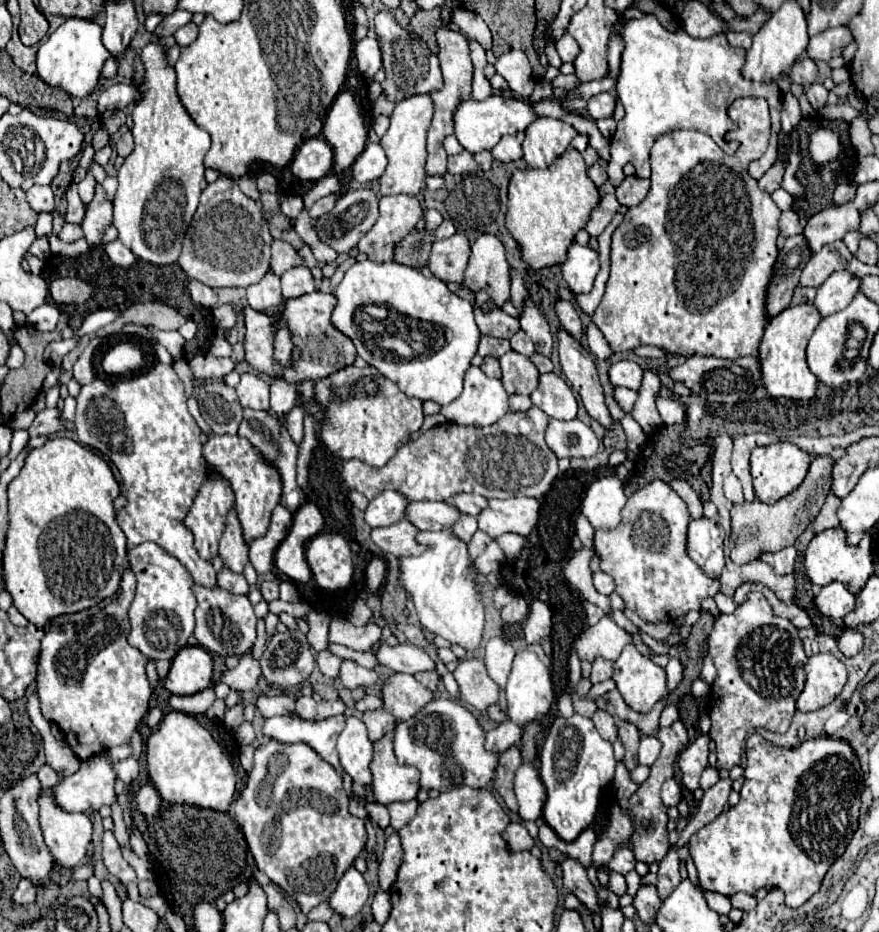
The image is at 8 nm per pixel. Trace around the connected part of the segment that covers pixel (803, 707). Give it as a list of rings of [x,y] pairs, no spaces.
[[[811,655],[805,663],[805,687],[797,699],[797,709],[807,713],[829,705],[843,691],[845,681],[847,669],[835,655]]]

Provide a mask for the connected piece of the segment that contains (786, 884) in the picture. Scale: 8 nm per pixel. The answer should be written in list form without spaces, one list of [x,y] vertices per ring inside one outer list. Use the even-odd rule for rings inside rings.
[[[753,733],[747,739],[747,767],[741,799],[721,817],[701,827],[689,841],[691,859],[699,871],[703,891],[715,891],[731,897],[739,891],[755,895],[761,887],[777,887],[785,893],[787,907],[803,905],[819,891],[819,885],[831,863],[845,851],[859,819],[859,785],[863,771],[851,745],[843,739],[819,737],[801,743],[797,749],[781,749]]]

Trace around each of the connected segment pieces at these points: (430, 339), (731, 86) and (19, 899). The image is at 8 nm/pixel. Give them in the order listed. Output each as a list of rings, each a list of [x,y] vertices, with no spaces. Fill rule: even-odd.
[[[361,261],[355,263],[337,285],[337,305],[331,313],[331,323],[345,333],[357,347],[357,355],[375,367],[383,377],[389,377],[407,395],[419,401],[435,401],[447,405],[463,391],[463,377],[471,367],[471,359],[477,353],[477,341],[481,337],[473,317],[473,305],[447,289],[437,277],[425,277],[411,267],[399,267],[397,263]],[[359,305],[385,305],[409,319],[417,319],[423,325],[411,325],[411,343],[399,343],[395,333],[381,333],[375,337],[375,345],[367,347],[363,329],[355,325],[355,309]]]
[[[651,15],[651,19],[631,19],[623,23],[623,39],[625,39],[625,51],[621,55],[623,63],[621,63],[621,75],[617,79],[617,97],[623,101],[625,107],[625,117],[619,121],[615,135],[611,137],[611,161],[609,161],[609,181],[613,187],[619,187],[619,183],[625,179],[623,175],[623,167],[627,163],[635,165],[635,175],[641,179],[649,179],[651,169],[649,169],[649,151],[655,143],[657,137],[675,131],[675,129],[695,129],[701,133],[707,133],[713,137],[713,141],[727,153],[733,155],[739,147],[738,142],[725,141],[725,133],[733,131],[737,125],[729,119],[727,109],[729,105],[737,99],[737,97],[765,97],[769,103],[769,111],[771,111],[771,139],[769,139],[769,147],[765,151],[765,155],[757,161],[753,161],[749,165],[749,175],[753,179],[761,179],[761,175],[775,163],[777,159],[777,131],[781,129],[781,93],[779,87],[775,83],[765,85],[765,83],[755,83],[755,81],[745,81],[741,77],[741,67],[745,63],[745,49],[733,49],[727,39],[725,33],[713,35],[709,39],[693,39],[689,37],[685,31],[665,31],[661,27],[661,23],[657,21],[655,15]]]
[[[21,879],[21,881],[19,881],[19,887],[17,887],[15,895],[13,895],[13,901],[19,903],[19,905],[33,903],[37,891],[39,891],[39,885],[35,885],[35,883],[29,881],[29,879]]]

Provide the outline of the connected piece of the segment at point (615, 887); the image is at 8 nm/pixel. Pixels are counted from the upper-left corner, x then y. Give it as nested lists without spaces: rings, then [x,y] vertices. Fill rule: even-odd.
[[[597,865],[597,869],[603,869],[603,871],[607,871],[607,873],[609,873],[609,883],[607,883],[609,891],[613,891],[613,893],[615,893],[615,895],[619,895],[619,897],[627,893],[627,881],[625,881],[625,877],[623,877],[623,875],[609,871],[609,869],[607,869],[607,865]]]

